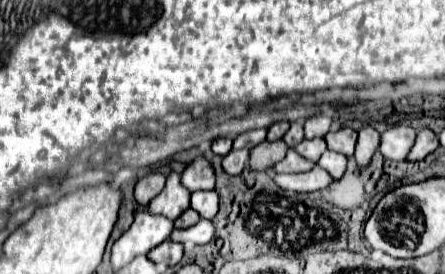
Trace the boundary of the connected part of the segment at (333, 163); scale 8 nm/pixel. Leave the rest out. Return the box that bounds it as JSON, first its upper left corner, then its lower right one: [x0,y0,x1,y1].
[317,150,347,180]

